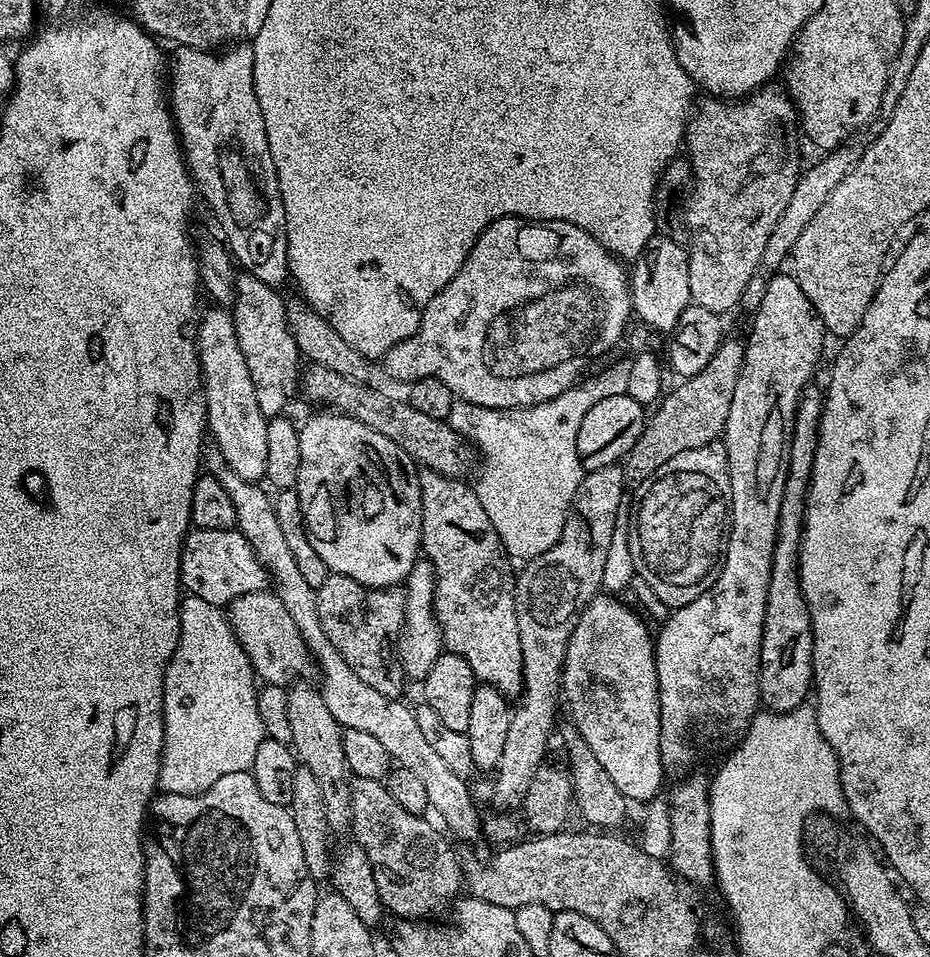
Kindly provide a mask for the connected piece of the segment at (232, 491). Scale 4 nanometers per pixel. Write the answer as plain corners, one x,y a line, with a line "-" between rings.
212,450
209,456
207,453
206,468
211,475
218,478
218,482
222,482
222,486
226,486
226,494
230,494
230,500
234,502
236,528
246,538
246,542
250,542
258,562
268,571
268,579
276,597
280,599
282,606
286,606
294,626
298,626
298,634
302,634
302,642
306,642
308,654
318,672
320,668
318,688
326,702
326,710
334,714
341,728
366,730
366,734
374,734
374,738
378,738
378,742
386,746
399,767
414,770
414,774
418,774
418,778
426,786
426,798
431,811
436,811
444,819
445,829
448,827
460,840
478,839
480,832
482,836
482,820
480,824
476,804
472,801
472,792
468,789
469,781
454,774
454,770
450,770
450,766
446,766
446,762
438,758
437,752
430,747
430,742
426,742
421,728
418,727
415,711
411,707
407,708
400,700
391,700
387,691
366,686
366,682
362,682
362,678
358,678
358,674
354,674
354,670
346,666
334,642
326,638
326,630
322,630
322,618
318,618
316,589
310,586
310,582
304,581
298,566
294,566
294,554
290,554
290,545
282,534
282,526
278,526
278,518
272,505
273,497
267,496
260,489
259,483
240,478
228,467
219,451

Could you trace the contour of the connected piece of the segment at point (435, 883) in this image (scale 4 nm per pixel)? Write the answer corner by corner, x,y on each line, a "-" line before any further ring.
356,778
351,786
350,836
354,843
362,846
374,870
374,882
378,882
378,894
385,909
396,918
428,918
424,916
430,915
439,904
459,897
462,864
460,868
451,846
440,837
441,829
436,829
424,816
402,810
402,806
394,802
387,783

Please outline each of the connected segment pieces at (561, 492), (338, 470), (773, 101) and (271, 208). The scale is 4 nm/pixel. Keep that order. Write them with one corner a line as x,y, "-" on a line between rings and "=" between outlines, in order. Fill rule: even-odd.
630,359
616,360
609,368
601,370
588,381
577,382
571,388
558,394
553,400
541,404
529,404
523,408
487,408
457,399
448,415
447,423
465,441
468,440
484,457
480,460
480,477
474,480
476,497
490,518
490,526
498,534
509,557
521,556
527,562
536,556
546,554
560,541
562,526
568,517
574,494
580,485
582,457
576,449
576,435
580,420
594,402
602,402
607,396
622,396
628,391
=
335,410
321,413
320,420
312,416
299,425
300,465
294,490
302,502
310,546
318,550
318,558
326,562
329,573
354,578
354,582
367,588
395,589
408,579
422,552
422,498
417,469
410,466
402,449
390,442
390,438
378,434
378,430
370,430
370,426
=
769,82
762,88
743,98
707,98
695,105
690,119
684,129
684,139
682,141
683,151
688,151
688,164
692,167
692,189
688,192
688,197
684,200
684,224
688,227
688,265
690,266
690,294
692,303
698,306
706,306
706,310
717,314
725,314
732,307
740,304
742,294
754,278
754,270
757,270
766,242
770,239
770,234
778,225
779,218
782,217
786,206
790,203
790,196
794,193
795,184
799,182
802,173
800,166
800,148
796,145
796,132
798,136
798,112
794,107
794,101
783,87
780,88
776,82
=
248,42
240,43
233,43
223,50
177,47
176,57
172,60
170,111
195,191
199,195
201,192
205,202
212,207
212,212
216,215
221,230
224,231
222,240
229,253
239,263
241,260
251,275
257,276
267,284
280,286
280,283
284,279
287,281
290,276
286,210
282,202
282,190
278,186
274,158
270,158
270,142
266,138
266,122
262,118
262,106
254,90
252,45

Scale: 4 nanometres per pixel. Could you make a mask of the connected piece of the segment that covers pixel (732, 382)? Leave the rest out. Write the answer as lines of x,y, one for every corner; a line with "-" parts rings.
722,339
710,362
706,362
698,374
680,382
672,393
669,391
655,405
656,413
647,417
638,442
634,442
622,461
625,481
646,480
656,474
662,462
670,462
674,454
682,454
682,450
694,450
721,439
730,414
730,402
734,402
734,386
738,386
738,374
744,365
745,347
743,339

